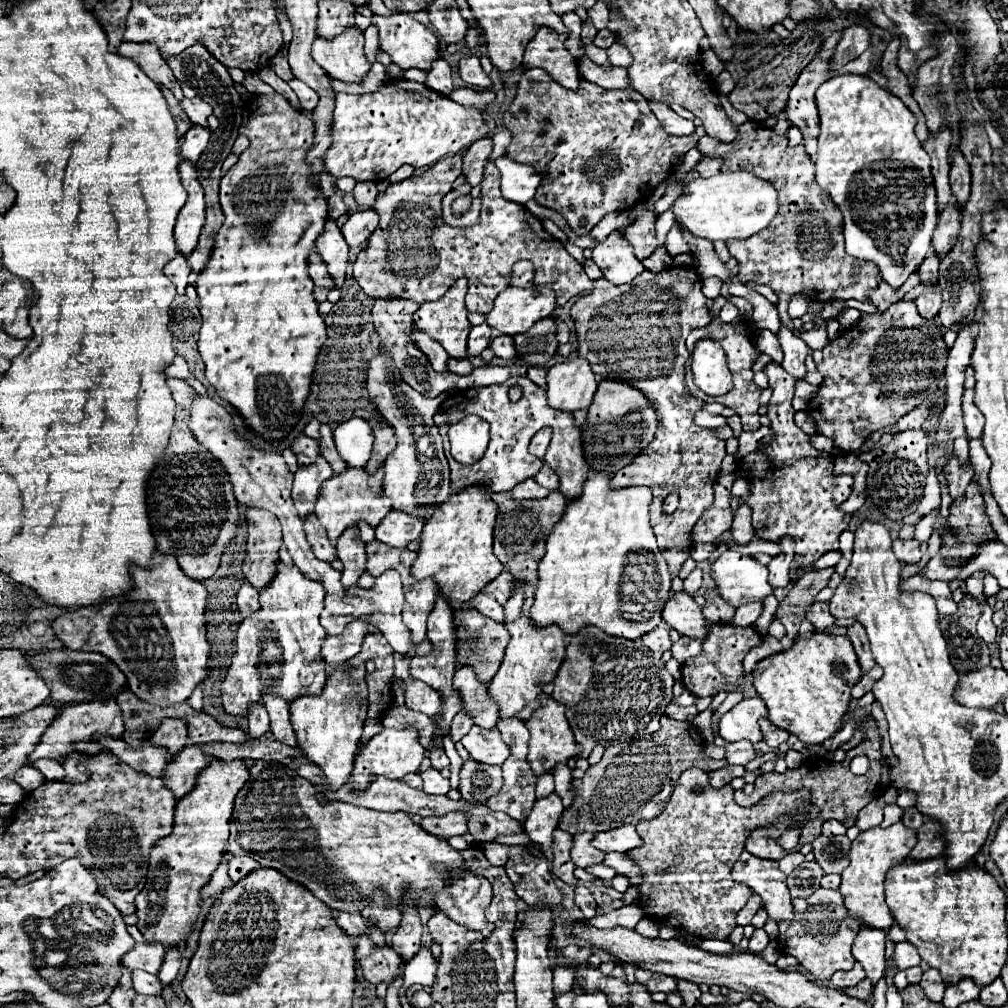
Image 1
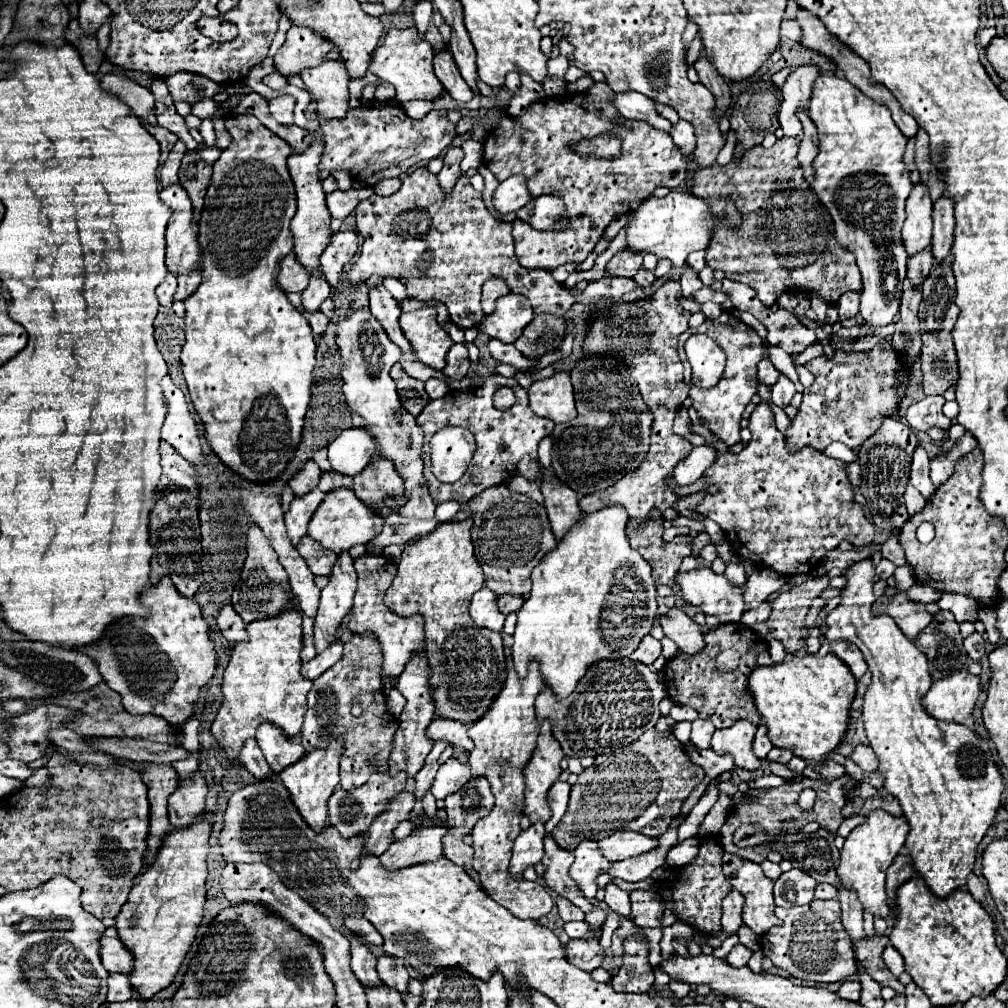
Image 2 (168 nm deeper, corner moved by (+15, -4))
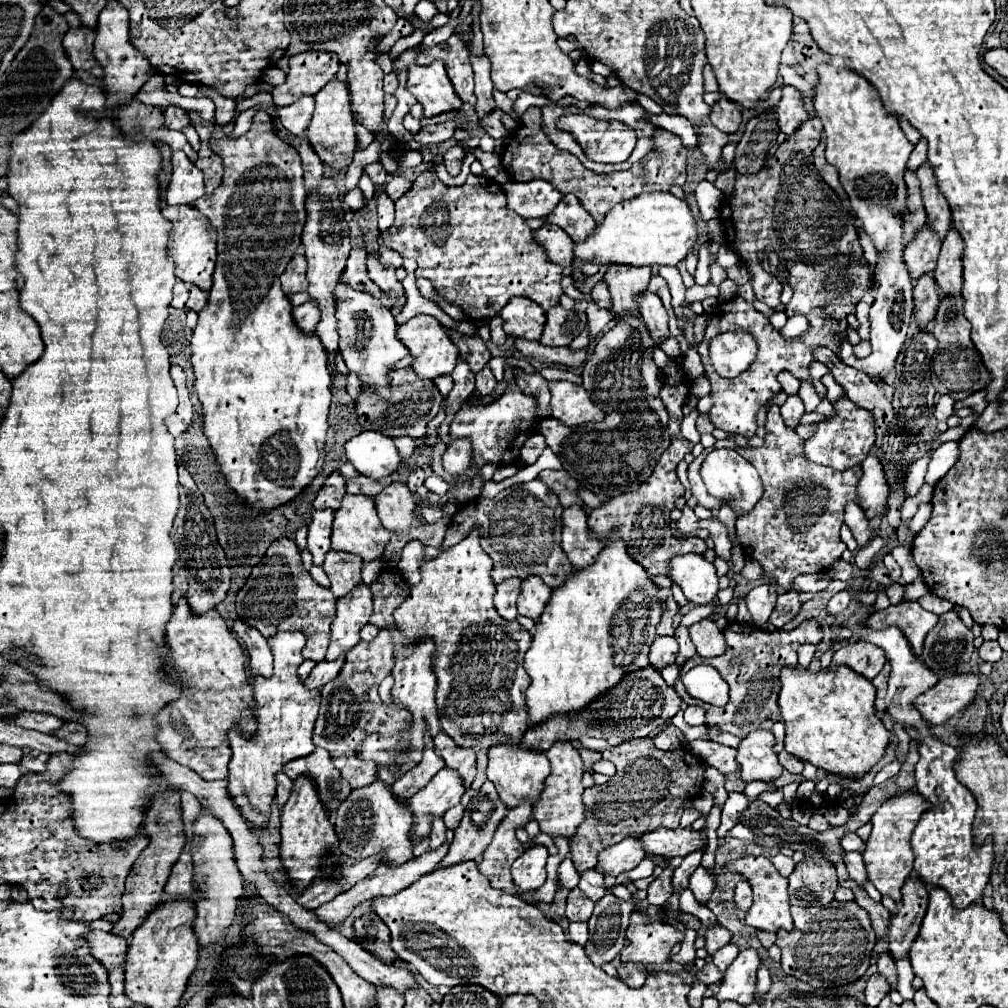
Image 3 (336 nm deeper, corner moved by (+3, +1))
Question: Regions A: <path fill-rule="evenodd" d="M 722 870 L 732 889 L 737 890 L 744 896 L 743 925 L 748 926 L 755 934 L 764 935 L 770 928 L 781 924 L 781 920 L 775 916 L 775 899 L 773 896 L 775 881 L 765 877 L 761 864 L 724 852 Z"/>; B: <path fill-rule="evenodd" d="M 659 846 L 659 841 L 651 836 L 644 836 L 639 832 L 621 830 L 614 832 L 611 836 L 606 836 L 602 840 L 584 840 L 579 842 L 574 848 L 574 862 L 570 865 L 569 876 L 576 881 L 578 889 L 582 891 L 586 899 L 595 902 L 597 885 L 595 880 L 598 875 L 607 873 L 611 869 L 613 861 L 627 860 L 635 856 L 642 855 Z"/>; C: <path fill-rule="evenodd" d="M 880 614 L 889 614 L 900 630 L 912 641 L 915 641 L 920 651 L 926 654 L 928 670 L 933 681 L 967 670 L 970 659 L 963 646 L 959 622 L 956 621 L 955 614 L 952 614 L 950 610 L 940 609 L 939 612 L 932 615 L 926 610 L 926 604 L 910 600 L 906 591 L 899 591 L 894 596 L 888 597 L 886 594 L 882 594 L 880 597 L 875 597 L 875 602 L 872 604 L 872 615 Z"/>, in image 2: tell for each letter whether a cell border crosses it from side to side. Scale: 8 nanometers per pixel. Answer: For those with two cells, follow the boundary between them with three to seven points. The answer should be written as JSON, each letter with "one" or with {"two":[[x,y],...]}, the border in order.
{"A":"one","B":{"two":[[597,841],[596,844],[599,851],[612,861]]},"C":{"two":[[933,614],[931,620],[915,636],[915,640]]}}

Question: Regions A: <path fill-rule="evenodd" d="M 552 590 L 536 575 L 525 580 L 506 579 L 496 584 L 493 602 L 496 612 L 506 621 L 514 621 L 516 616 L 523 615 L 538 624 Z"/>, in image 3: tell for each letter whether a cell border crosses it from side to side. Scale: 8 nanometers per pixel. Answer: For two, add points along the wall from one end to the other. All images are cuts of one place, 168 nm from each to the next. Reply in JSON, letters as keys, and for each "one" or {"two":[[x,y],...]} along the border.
{"A":{"two":[[523,580],[516,600],[516,609],[519,614]]}}

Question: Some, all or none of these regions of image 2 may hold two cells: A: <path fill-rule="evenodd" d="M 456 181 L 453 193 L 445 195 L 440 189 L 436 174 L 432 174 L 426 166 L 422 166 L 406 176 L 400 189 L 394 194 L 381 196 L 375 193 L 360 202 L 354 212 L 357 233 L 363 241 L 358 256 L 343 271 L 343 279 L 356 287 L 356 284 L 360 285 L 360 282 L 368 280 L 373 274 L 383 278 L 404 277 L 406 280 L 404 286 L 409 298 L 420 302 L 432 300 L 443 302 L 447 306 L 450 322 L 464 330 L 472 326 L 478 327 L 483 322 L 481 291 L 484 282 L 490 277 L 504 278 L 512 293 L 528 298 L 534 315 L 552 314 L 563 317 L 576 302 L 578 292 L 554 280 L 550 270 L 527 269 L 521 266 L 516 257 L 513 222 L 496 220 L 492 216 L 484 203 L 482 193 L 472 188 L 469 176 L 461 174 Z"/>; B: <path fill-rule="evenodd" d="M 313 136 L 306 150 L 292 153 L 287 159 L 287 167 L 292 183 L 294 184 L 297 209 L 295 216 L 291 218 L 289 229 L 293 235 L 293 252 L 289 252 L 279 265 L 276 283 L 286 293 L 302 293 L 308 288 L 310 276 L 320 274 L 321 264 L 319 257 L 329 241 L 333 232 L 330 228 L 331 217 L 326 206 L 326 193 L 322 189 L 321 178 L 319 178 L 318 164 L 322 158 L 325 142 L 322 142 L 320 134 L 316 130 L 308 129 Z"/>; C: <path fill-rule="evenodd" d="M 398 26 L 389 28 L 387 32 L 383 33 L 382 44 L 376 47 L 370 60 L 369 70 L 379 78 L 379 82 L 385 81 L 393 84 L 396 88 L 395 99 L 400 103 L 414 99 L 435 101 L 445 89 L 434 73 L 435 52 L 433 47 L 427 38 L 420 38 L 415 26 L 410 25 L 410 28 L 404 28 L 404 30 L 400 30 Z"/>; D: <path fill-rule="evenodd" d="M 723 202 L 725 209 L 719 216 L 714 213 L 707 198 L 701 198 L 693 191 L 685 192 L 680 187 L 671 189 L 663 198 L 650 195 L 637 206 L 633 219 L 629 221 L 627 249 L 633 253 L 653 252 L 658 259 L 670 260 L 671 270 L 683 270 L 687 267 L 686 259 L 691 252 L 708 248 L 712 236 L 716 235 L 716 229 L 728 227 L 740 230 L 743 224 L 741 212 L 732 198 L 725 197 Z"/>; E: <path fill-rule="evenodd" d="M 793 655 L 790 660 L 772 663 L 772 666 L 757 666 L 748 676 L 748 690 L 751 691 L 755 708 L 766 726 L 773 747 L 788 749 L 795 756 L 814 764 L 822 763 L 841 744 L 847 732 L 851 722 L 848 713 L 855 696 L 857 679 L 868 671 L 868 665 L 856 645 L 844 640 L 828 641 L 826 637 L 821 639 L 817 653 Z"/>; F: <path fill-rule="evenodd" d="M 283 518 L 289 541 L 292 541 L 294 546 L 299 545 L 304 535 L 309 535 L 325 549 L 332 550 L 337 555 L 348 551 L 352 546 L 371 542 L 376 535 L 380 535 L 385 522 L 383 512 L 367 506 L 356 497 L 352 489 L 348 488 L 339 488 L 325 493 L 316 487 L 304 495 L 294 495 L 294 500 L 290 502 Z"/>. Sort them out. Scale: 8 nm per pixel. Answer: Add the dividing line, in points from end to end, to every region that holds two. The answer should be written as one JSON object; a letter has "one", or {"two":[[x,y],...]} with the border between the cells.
{"A":"one","B":{"two":[[292,252],[295,254],[296,260],[310,275]]},"C":"one","D":"one","E":{"two":[[817,653],[831,652],[856,679]]},"F":{"two":[[325,493],[307,524],[307,534]]}}

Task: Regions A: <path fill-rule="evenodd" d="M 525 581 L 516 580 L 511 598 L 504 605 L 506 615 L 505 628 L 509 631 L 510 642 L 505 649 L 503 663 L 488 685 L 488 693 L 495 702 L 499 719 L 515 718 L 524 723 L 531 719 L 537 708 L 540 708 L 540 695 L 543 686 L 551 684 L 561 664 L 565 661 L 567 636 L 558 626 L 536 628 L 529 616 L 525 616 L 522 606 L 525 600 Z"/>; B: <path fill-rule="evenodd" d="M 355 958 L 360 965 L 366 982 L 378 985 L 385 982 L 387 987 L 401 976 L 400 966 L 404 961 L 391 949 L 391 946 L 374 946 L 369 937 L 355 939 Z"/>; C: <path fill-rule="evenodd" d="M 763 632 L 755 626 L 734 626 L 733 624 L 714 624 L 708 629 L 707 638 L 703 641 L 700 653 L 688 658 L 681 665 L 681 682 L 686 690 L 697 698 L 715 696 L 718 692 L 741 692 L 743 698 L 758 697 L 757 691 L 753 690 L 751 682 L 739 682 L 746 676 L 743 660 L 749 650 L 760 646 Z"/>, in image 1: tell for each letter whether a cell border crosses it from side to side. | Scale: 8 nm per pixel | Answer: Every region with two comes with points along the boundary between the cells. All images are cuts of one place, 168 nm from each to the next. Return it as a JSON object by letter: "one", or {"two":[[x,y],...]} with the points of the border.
{"A":"one","B":"one","C":"one"}

